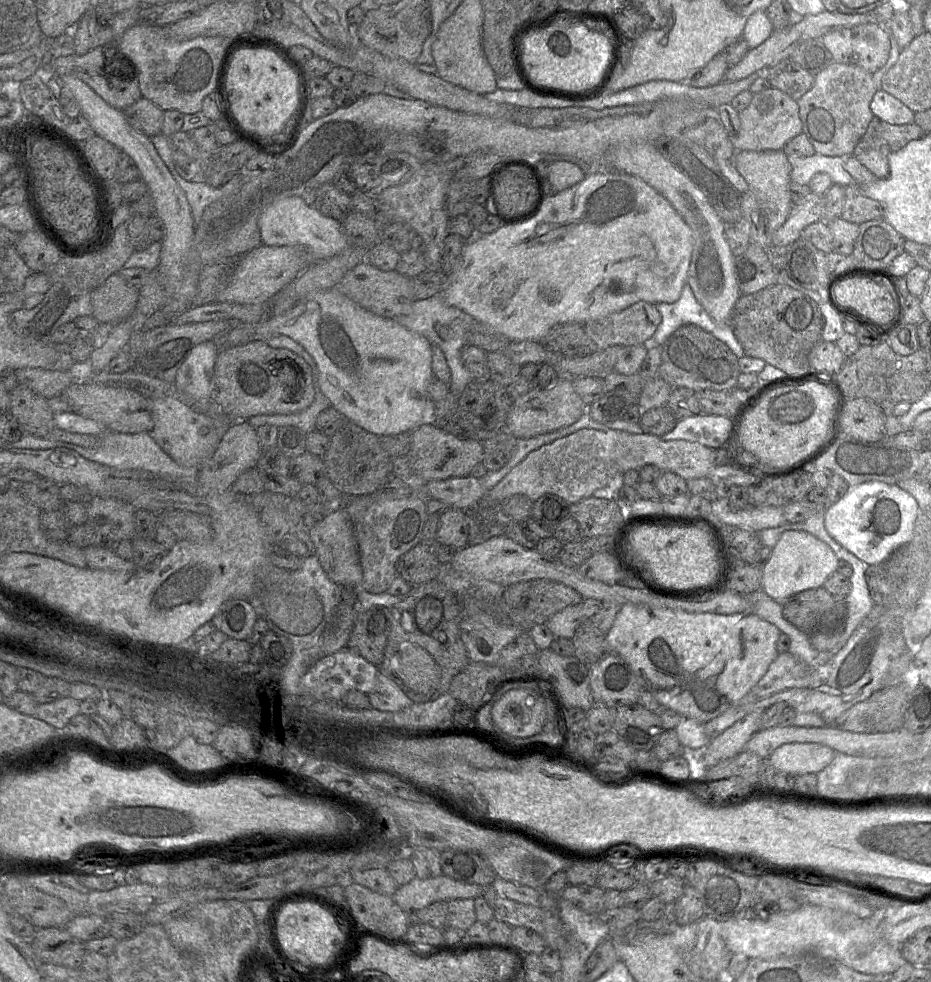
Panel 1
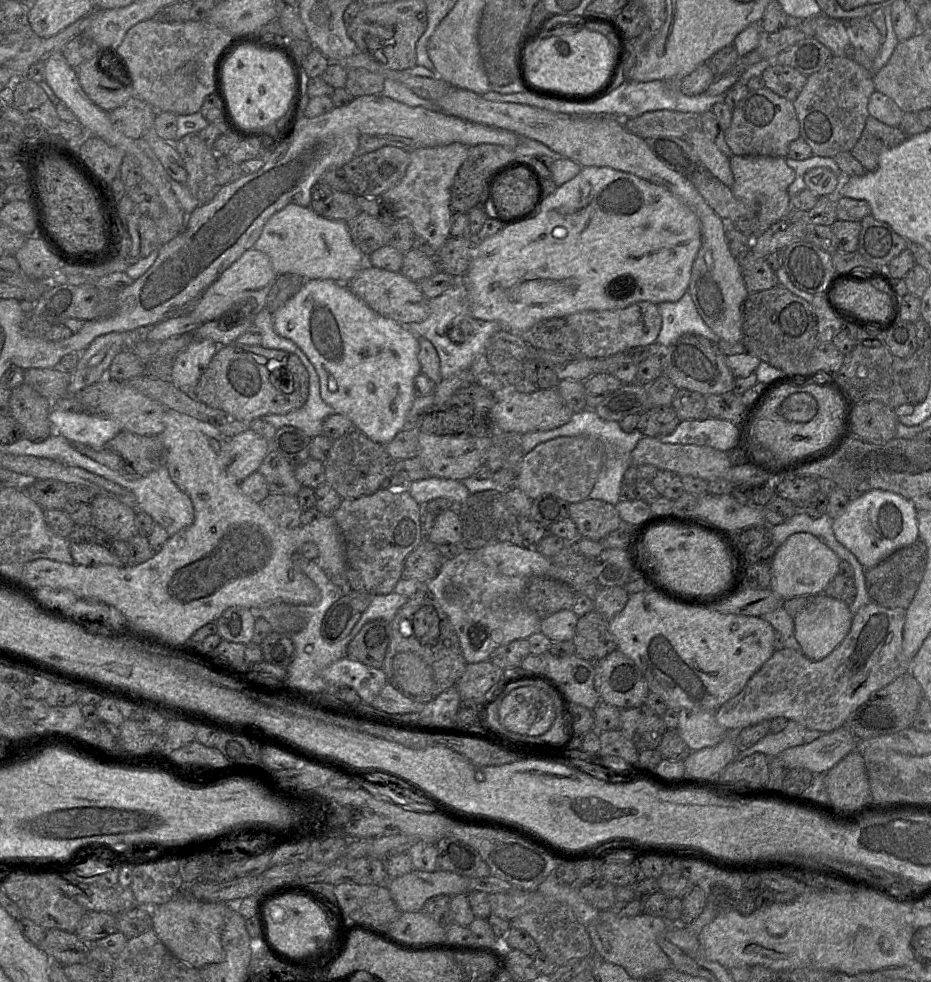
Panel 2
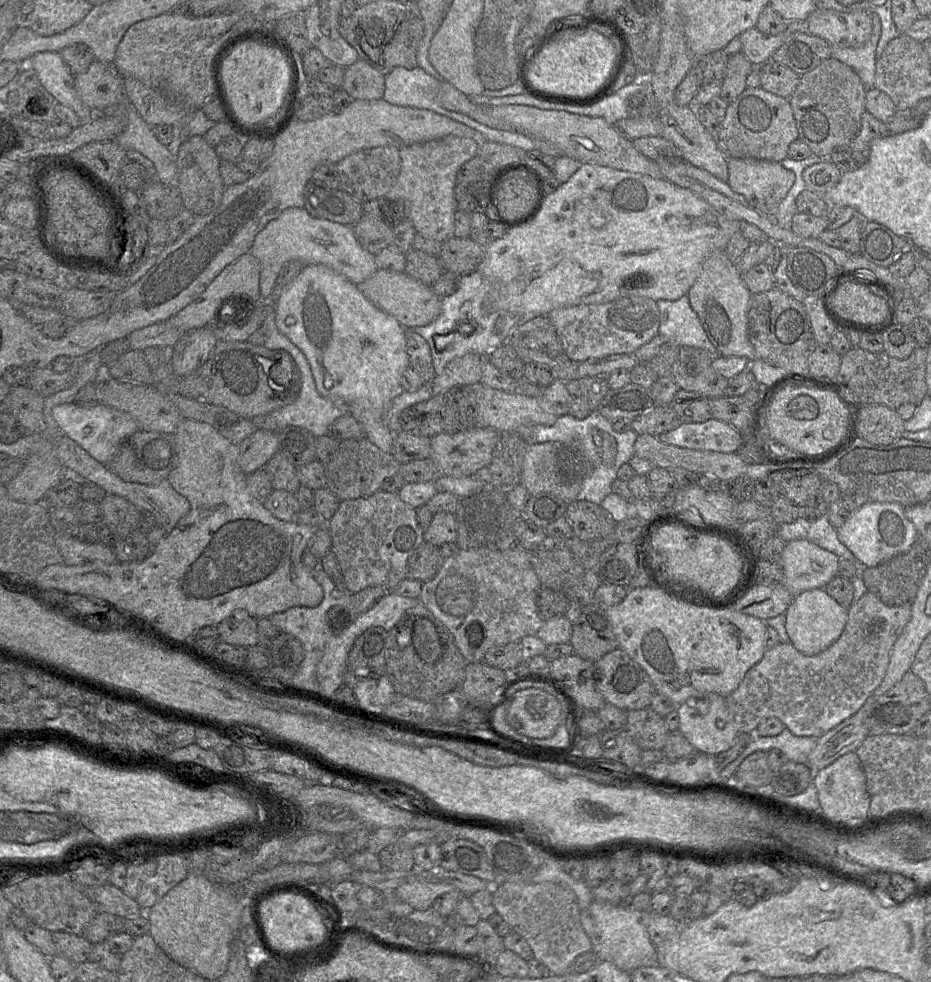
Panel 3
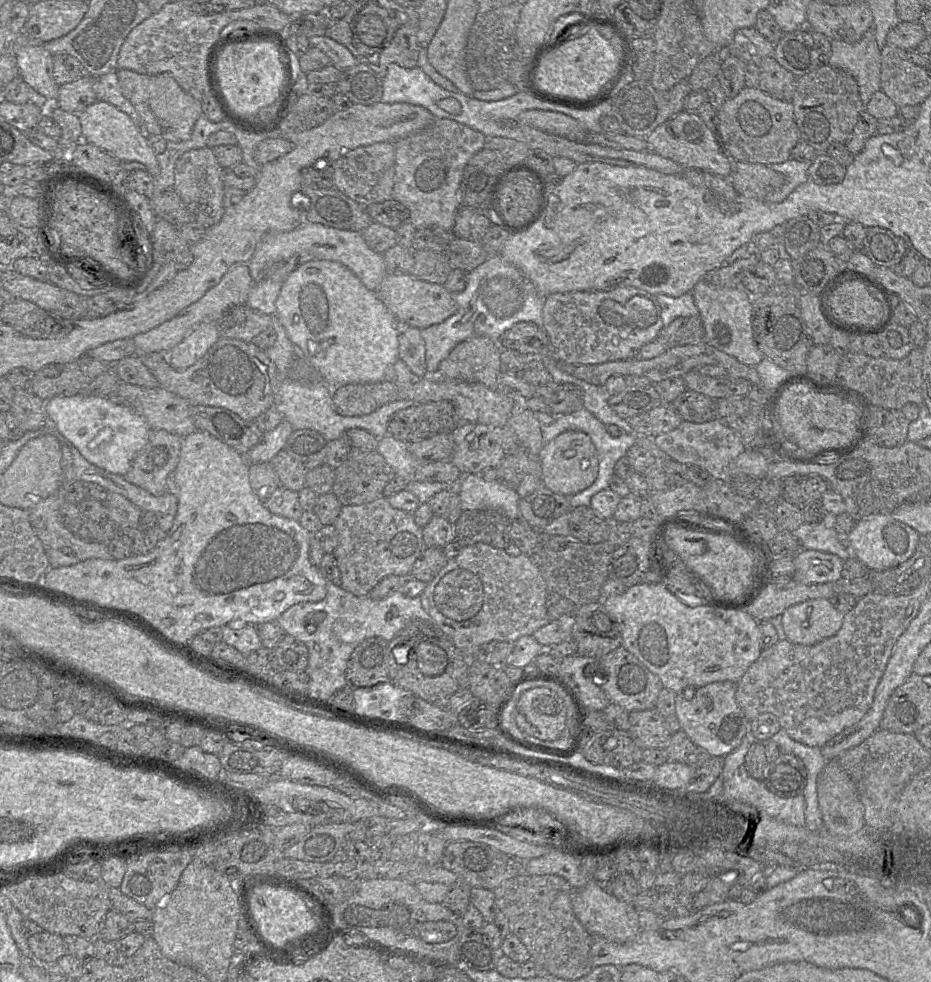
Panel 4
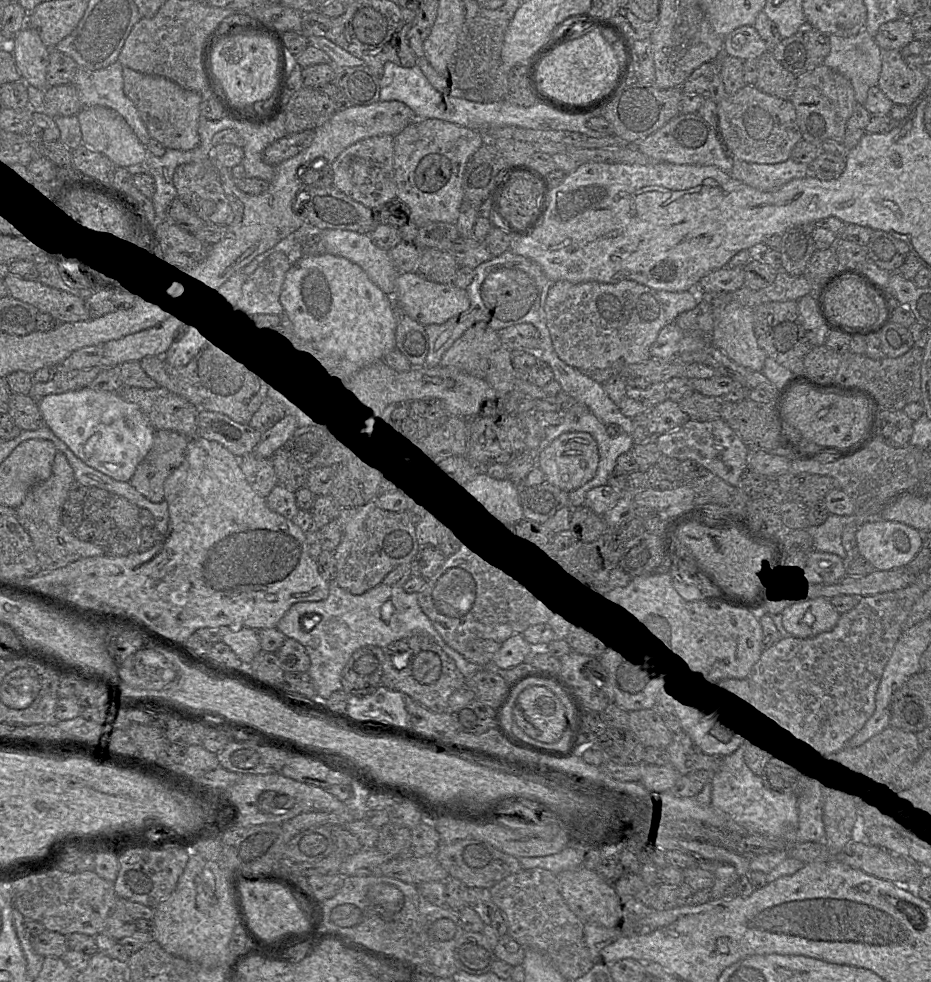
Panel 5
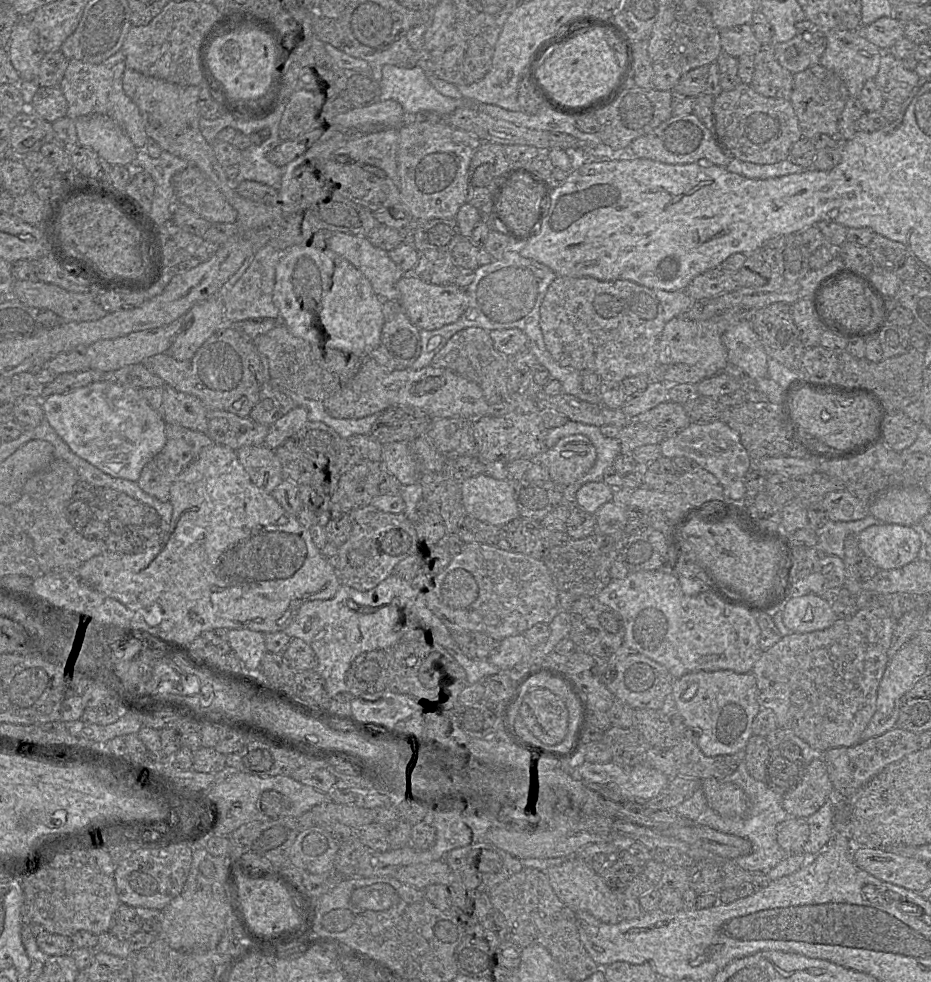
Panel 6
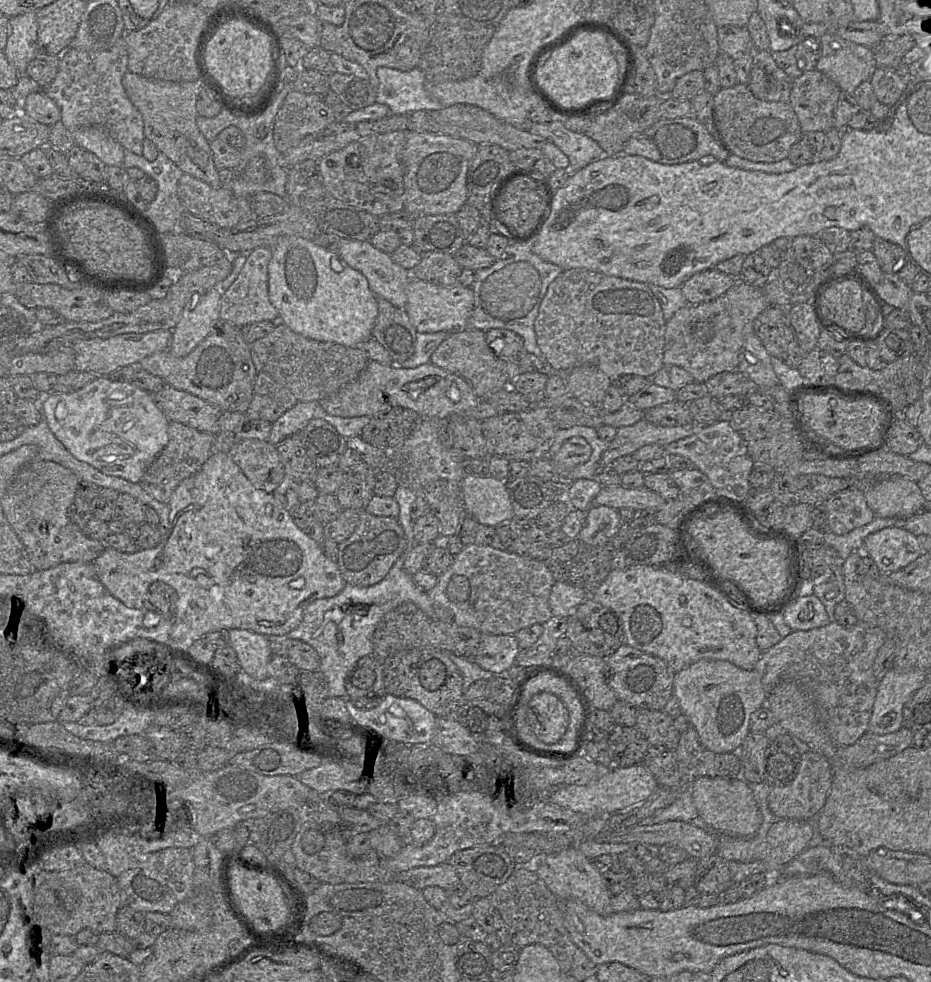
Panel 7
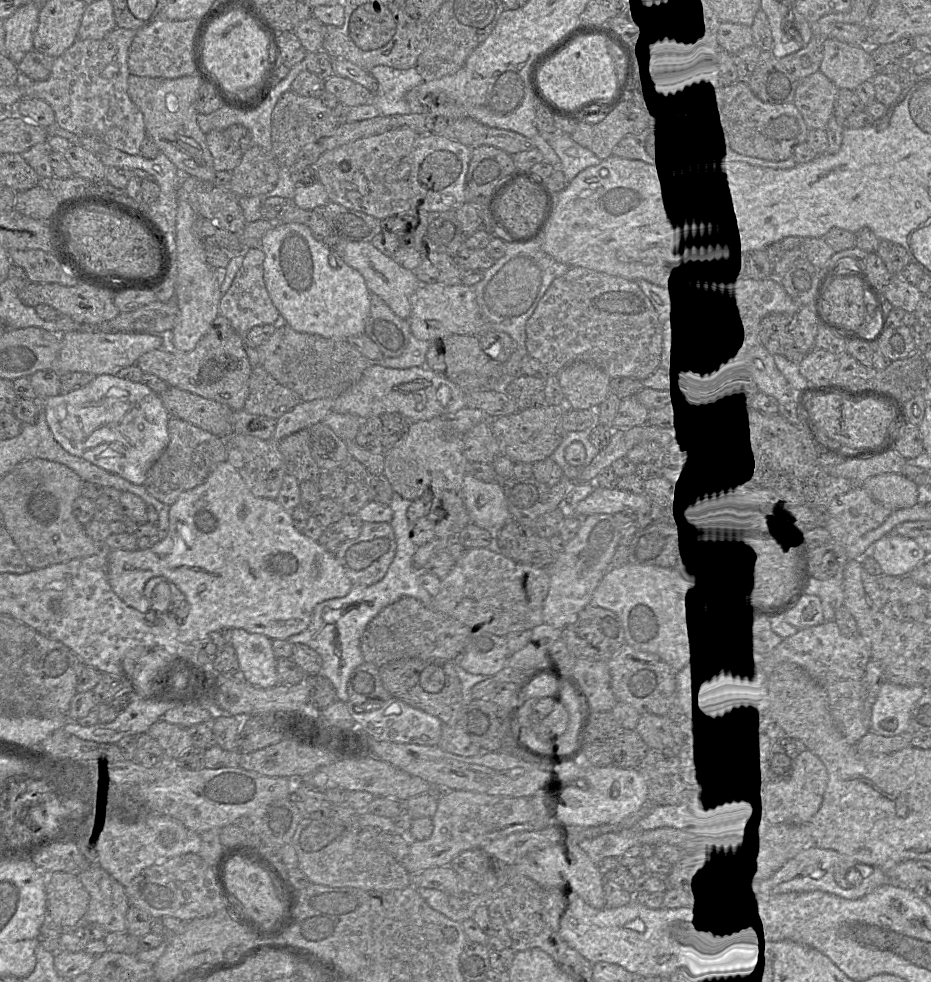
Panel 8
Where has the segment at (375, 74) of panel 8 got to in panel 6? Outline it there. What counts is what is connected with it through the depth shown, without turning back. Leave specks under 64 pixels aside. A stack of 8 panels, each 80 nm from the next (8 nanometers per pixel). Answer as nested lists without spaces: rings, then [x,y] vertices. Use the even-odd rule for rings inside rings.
[[[386,64],[382,67],[382,79],[380,86],[380,100],[393,100],[399,103],[406,116],[415,116],[424,113],[437,113],[447,115],[457,108],[465,105],[465,99],[454,99],[439,93],[428,80],[428,71],[423,64],[406,69]]]

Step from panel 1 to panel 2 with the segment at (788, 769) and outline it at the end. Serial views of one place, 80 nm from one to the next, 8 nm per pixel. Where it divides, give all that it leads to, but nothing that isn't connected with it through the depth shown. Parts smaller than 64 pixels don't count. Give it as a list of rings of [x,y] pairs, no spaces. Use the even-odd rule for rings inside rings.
[[[843,725],[823,733],[810,743],[788,748],[781,752],[778,757],[786,769],[804,768],[812,773],[828,772],[844,756],[855,750],[857,741],[852,732]]]

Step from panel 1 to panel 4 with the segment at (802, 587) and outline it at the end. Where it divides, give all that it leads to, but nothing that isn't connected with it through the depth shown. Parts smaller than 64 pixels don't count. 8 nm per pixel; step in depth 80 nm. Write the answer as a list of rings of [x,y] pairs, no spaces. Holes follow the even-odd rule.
[[[801,549],[794,555],[793,580],[802,584],[835,582],[842,577],[843,562],[832,553]]]

